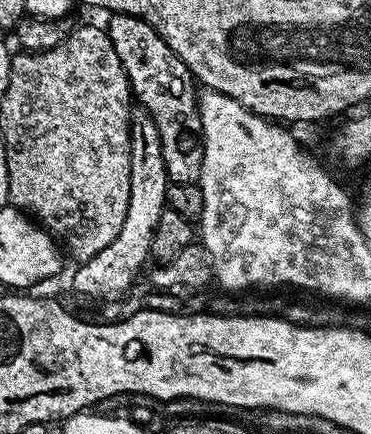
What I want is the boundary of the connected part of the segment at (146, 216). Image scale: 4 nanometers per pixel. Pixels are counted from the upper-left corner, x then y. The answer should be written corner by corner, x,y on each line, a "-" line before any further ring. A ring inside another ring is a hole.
136,105
131,111
129,136
129,212
125,212
125,224
121,224
121,232
117,232
109,248
101,248
97,256
78,263
79,271
75,274
77,293
87,298
115,298
134,284
139,269
149,260
153,232
167,206
168,185
165,156
161,152
161,132
157,132
157,124
146,108

